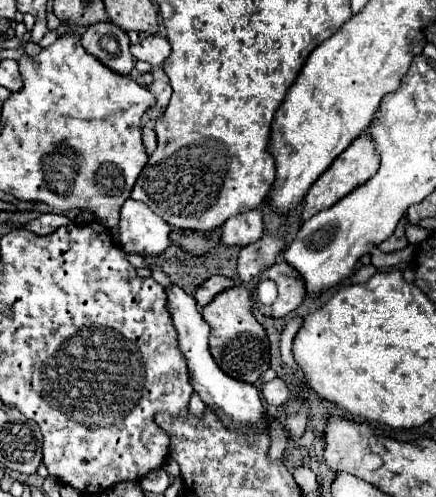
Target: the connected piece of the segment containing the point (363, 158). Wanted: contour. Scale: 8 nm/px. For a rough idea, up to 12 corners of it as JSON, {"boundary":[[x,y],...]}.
{"boundary":[[353,141],[311,185],[301,223],[369,181],[375,143]]}

